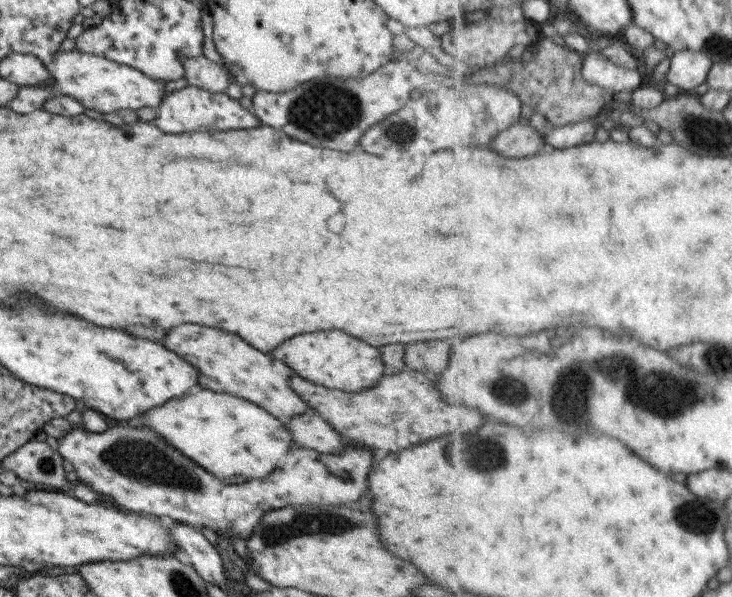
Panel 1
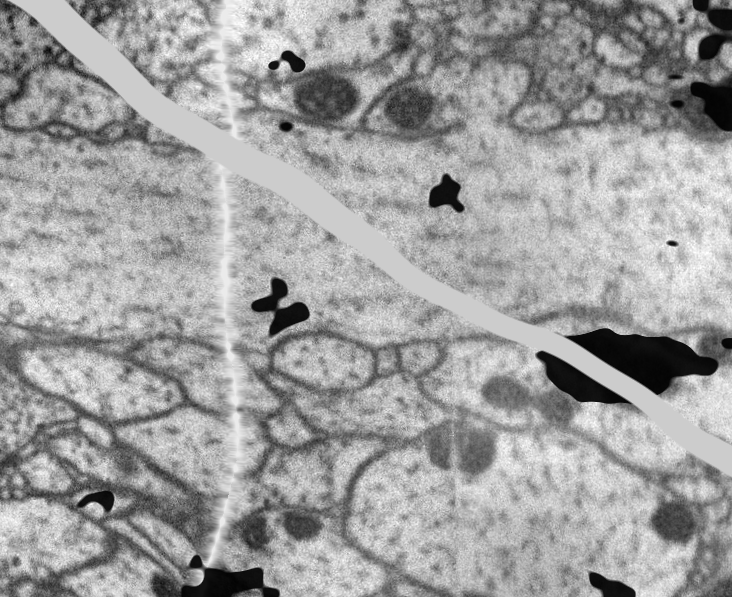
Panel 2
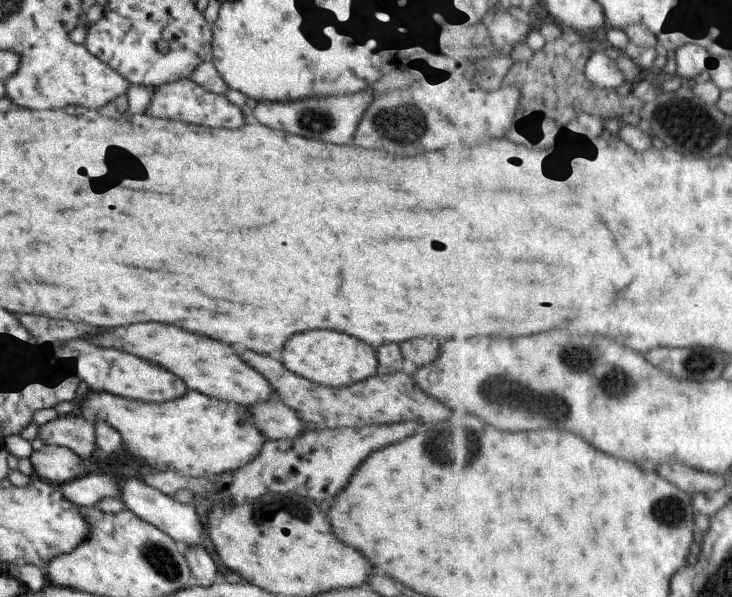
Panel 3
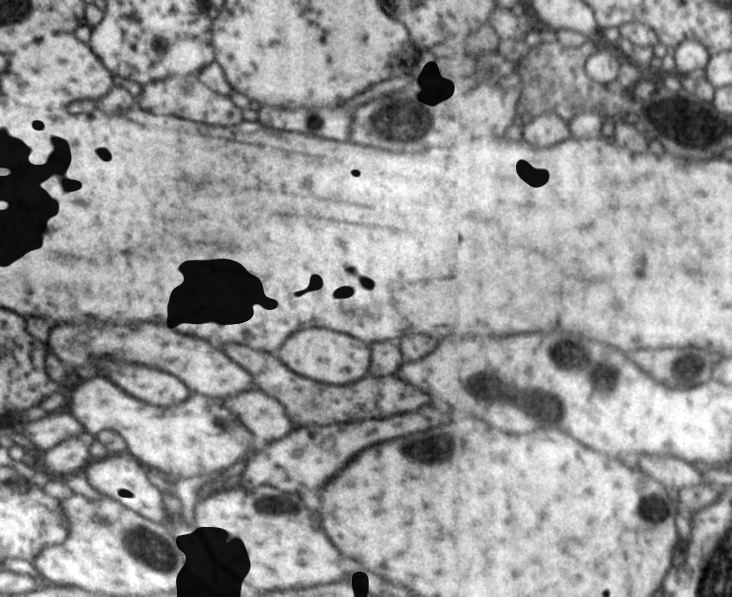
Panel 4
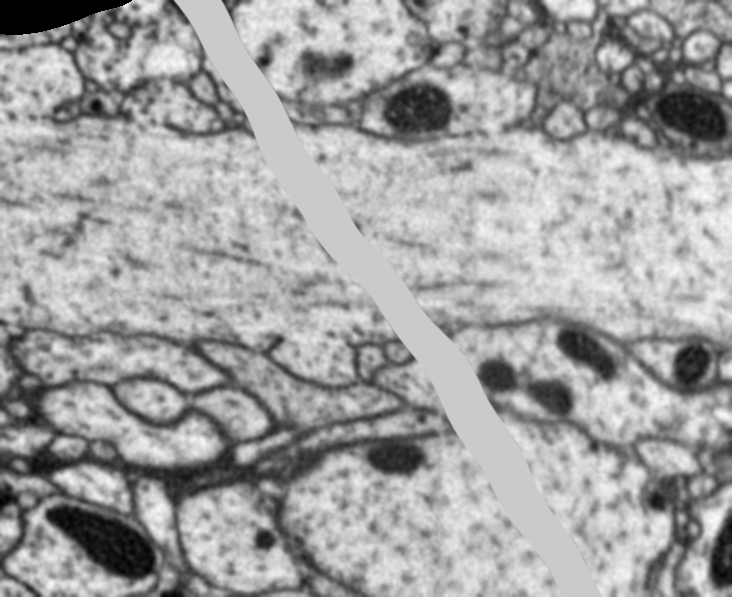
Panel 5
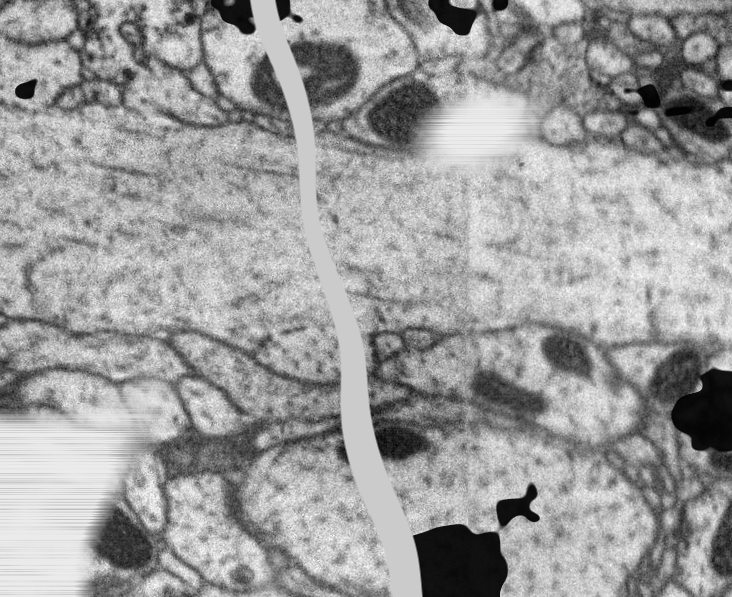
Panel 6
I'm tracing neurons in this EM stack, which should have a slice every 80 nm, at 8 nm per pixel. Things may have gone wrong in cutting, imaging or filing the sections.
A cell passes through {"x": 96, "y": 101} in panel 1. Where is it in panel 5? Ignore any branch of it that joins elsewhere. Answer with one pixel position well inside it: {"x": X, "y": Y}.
{"x": 32, "y": 82}

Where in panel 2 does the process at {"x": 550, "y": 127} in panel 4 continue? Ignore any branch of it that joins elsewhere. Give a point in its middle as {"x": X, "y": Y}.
{"x": 540, "y": 116}

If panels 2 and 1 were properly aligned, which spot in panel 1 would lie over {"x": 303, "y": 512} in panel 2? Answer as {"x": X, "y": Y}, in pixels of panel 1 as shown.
{"x": 313, "y": 503}

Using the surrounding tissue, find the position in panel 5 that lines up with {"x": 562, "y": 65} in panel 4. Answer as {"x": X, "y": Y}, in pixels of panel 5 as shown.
{"x": 575, "y": 57}

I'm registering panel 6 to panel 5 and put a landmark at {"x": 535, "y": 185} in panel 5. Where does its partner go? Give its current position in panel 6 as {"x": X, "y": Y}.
{"x": 533, "y": 190}

